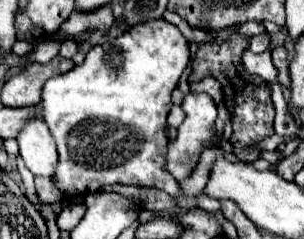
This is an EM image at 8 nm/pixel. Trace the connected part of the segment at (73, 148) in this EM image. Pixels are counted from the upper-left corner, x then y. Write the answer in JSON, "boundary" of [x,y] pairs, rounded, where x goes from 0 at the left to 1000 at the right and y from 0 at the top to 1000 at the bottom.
{"boundary":[[[497,79],[431,113],[359,180],[299,197],[266,272],[247,272],[214,314],[168,322],[148,347],[135,448],[194,632],[194,690],[174,766],[214,824],[313,808],[326,782],[372,766],[510,782],[569,824],[589,816],[582,757],[536,724],[536,674],[549,665],[536,657],[536,640],[549,640],[543,498],[563,456],[563,389],[582,364],[622,238],[628,213],[602,138],[543,79]]]}

